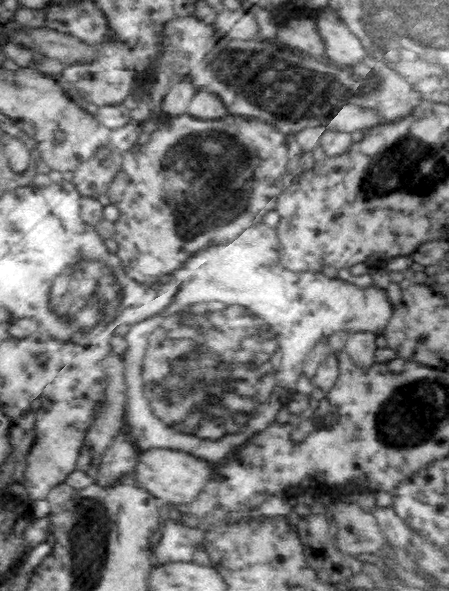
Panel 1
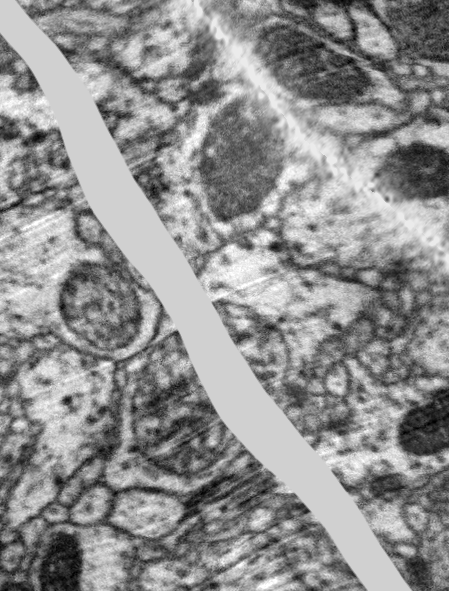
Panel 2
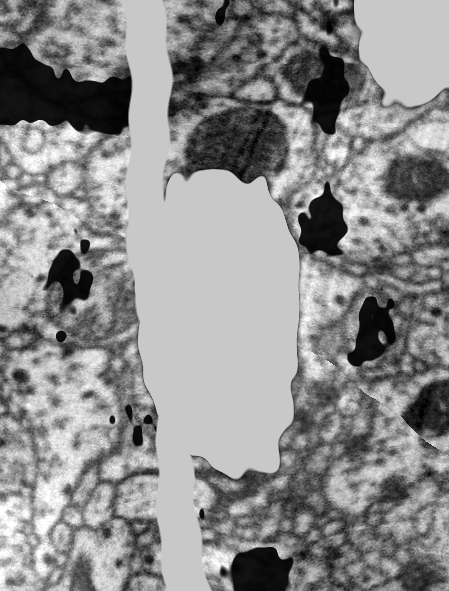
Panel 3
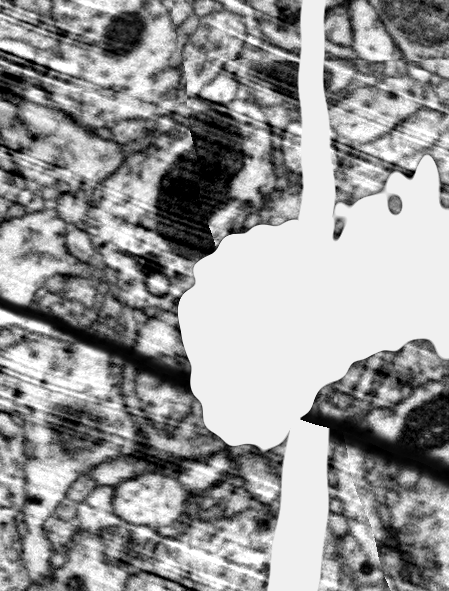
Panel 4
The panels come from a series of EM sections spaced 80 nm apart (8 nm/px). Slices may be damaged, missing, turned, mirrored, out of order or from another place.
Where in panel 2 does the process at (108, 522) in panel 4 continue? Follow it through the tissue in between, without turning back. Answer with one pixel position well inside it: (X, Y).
(94, 506)

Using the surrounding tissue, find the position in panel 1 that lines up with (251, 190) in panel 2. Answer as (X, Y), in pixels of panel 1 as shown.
(225, 212)

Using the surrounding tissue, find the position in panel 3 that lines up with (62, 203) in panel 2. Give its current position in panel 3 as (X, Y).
(45, 187)

